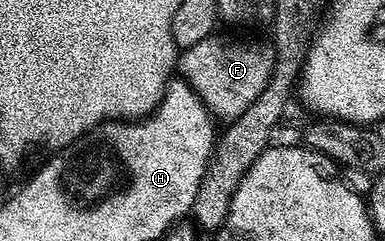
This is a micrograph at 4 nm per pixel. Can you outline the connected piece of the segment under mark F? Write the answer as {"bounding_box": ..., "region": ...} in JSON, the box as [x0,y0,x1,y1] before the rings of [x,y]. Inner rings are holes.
{"bounding_box":[176,33,276,123],"region":[[[209,33],[205,39],[192,42],[191,46],[178,54],[176,68],[180,78],[189,82],[206,103],[212,116],[220,122],[230,123],[239,118],[253,100],[261,95],[272,78],[275,63],[276,47],[272,40],[243,43]]]}

